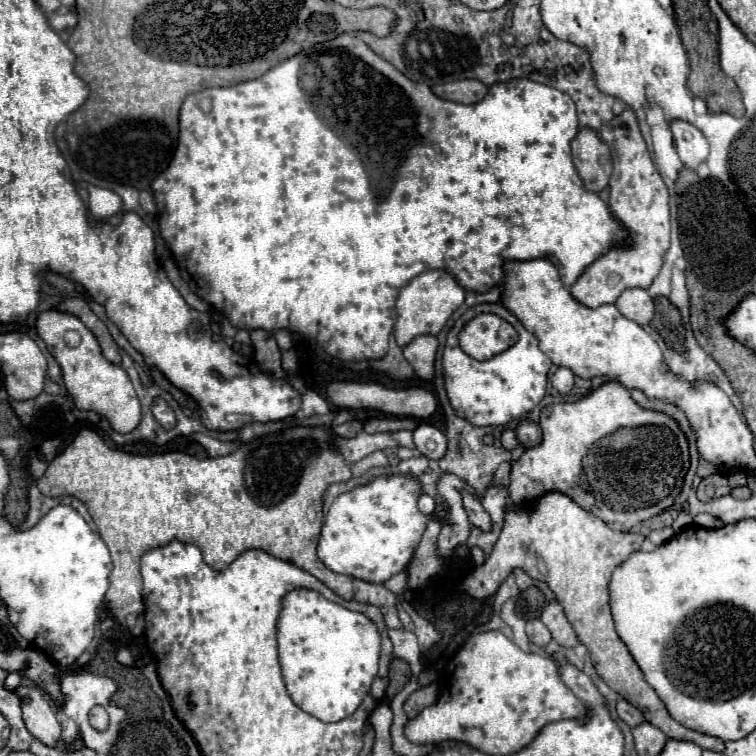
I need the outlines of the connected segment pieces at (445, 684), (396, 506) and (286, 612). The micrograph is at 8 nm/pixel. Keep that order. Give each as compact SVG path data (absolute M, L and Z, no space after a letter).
M500 631L472 635L456 661L450 677L442 681L438 703L406 723L408 741L462 741L488 755L512 755L522 751L548 723L588 719L586 705L560 679L558 663L548 655L524 653Z
M380 475L366 485L346 491L330 505L320 541L318 557L334 573L384 583L400 573L414 555L430 517L418 511L422 483L410 475Z
M292 589L282 599L282 611L276 623L278 639L278 657L282 667L282 677L292 701L306 713L314 715L324 723L340 721L358 709L364 695L370 691L372 679L378 673L378 655L380 655L380 635L376 625L338 603L328 601L314 589Z

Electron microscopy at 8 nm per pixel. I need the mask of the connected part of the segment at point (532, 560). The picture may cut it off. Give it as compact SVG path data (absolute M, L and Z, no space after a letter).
M544 493L538 501L530 505L508 505L504 515L504 529L500 533L498 543L494 545L492 555L488 561L480 567L476 567L474 573L470 573L462 581L462 589L476 599L486 599L496 593L498 585L514 571L522 569L532 579L544 581L552 593L556 595L556 601L562 605L570 625L574 627L580 643L588 647L592 653L592 663L598 671L598 675L608 683L610 689L614 689L618 695L622 695L628 703L634 707L640 707L646 721L650 721L654 727L658 727L666 737L680 739L680 741L692 741L700 745L702 749L712 751L724 751L724 741L686 729L680 723L676 723L670 713L666 711L664 703L658 699L656 691L644 681L642 671L638 669L636 661L628 653L626 645L620 641L620 637L614 631L614 621L608 607L608 581L614 571L630 553L638 551L644 543L642 533L620 533L610 529L600 517L592 515L590 511L582 509L578 503L574 503L564 493Z

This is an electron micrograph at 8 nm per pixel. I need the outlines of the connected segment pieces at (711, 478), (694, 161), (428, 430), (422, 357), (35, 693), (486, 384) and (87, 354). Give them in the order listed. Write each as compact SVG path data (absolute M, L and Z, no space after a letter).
M712 473L708 477L704 477L698 485L698 499L700 501L710 501L714 497L722 497L728 495L732 491L732 487L728 485L726 475L722 473Z
M676 119L676 121L670 123L670 131L674 135L676 151L678 151L682 163L686 167L696 169L702 161L706 161L706 157L708 157L708 141L706 141L706 137L702 135L700 129L696 129L688 121Z
M418 425L414 429L414 443L420 455L426 459L442 459L448 449L446 437L434 425Z
M418 335L402 349L402 353L404 353L406 361L414 367L418 377L432 379L436 349L438 349L438 341L434 335Z
M20 685L16 695L22 699L22 713L28 731L44 745L58 745L62 725L58 723L44 691L38 685Z
M516 325L516 331L520 335L518 343L486 361L476 361L468 357L456 345L456 331L448 333L442 355L444 387L456 415L472 425L500 427L508 425L510 421L518 421L526 413L530 413L546 395L548 371L552 367L552 361L540 351L538 339L530 331L526 331L524 325Z
M44 311L36 319L36 333L42 337L42 341L58 361L64 385L78 409L96 411L104 415L110 421L112 429L118 433L128 433L138 425L140 401L136 397L128 373L102 355L98 339L78 317L60 311Z

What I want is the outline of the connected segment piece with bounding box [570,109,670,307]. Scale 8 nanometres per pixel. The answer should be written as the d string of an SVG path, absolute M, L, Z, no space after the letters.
M632 109L616 115L612 121L598 129L600 139L610 147L612 153L612 177L608 207L612 217L626 231L626 239L614 245L608 253L600 255L570 287L576 301L586 307L600 307L614 303L622 291L632 287L648 289L656 275L662 271L666 251L670 247L670 209L668 209L668 187L662 181L658 169L652 163L648 147L638 129L638 121Z

